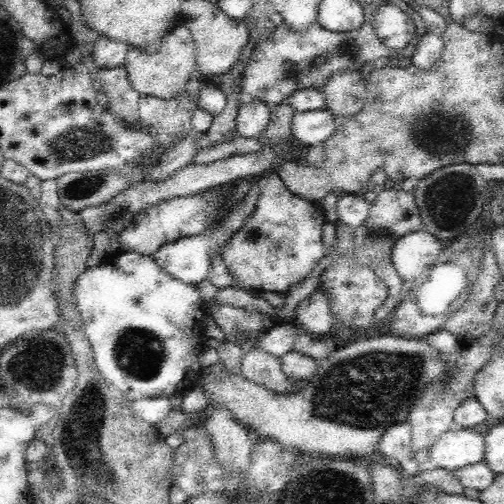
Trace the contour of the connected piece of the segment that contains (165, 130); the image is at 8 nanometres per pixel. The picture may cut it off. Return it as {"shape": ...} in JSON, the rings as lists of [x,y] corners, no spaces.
{"shape":[[[184,90],[168,100],[141,95],[138,108],[142,129],[158,139],[161,146],[166,148],[176,138],[193,132],[191,118],[198,104],[189,92]]]}

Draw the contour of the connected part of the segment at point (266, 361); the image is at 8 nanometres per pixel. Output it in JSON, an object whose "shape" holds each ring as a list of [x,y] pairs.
{"shape":[[[256,344],[244,355],[241,360],[240,372],[244,375],[244,378],[255,382],[256,384],[262,385],[278,394],[289,395],[290,393],[296,391],[296,388],[300,388],[300,386],[296,386],[294,382],[290,382],[290,380],[293,379],[287,377],[286,373],[282,370],[282,363],[280,363],[280,359],[264,351],[264,349],[258,347]]]}

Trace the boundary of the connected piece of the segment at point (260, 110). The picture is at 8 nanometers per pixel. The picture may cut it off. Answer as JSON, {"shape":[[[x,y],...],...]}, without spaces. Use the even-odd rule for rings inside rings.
{"shape":[[[244,99],[239,106],[235,129],[240,136],[259,138],[270,122],[271,108],[264,100]]]}

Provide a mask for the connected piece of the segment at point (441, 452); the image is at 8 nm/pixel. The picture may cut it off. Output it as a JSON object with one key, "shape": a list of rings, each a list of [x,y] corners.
{"shape":[[[449,428],[430,448],[429,467],[454,472],[484,462],[484,429]]]}

